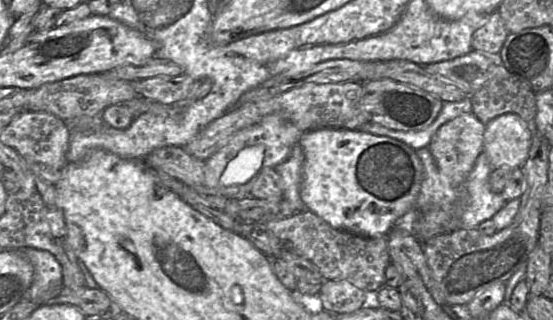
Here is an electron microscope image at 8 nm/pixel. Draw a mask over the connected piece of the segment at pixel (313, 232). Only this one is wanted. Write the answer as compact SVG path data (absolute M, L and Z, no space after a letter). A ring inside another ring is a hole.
M308 210L295 213L293 215L290 215L288 217L282 218L279 220L272 220L268 222L256 222L256 223L265 223L266 228L272 231L274 235L276 235L279 239L281 239L282 241L289 241L294 251L296 252L296 254L311 261L314 265L316 265L326 280L346 280L366 293L374 293L384 286L385 270L391 262L386 236L364 237L364 236L360 236L360 235L357 235L351 232L337 230L333 228L332 226L330 226L327 222L325 222L321 217L319 217L315 213L308 211Z

